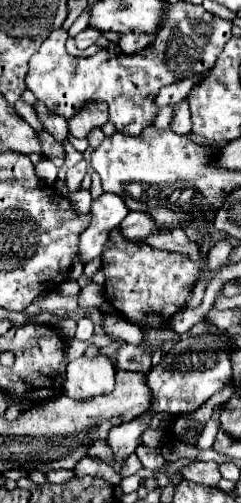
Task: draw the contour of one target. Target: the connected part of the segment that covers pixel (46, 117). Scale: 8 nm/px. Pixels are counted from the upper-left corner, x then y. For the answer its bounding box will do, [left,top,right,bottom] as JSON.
[35,102,69,142]

